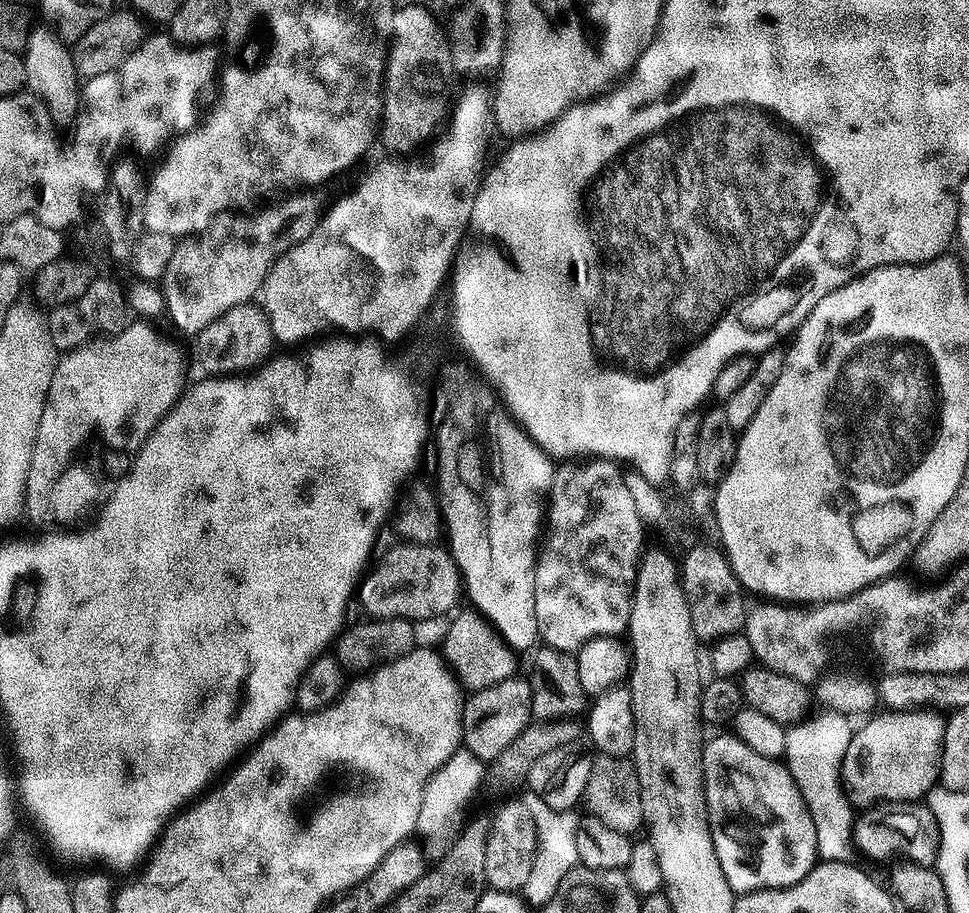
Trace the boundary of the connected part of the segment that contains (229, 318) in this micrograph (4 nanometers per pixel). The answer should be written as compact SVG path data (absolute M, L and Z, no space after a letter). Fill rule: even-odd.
M249 302L234 306L204 330L194 336L196 364L205 377L248 374L273 355L274 337L270 318L259 303Z

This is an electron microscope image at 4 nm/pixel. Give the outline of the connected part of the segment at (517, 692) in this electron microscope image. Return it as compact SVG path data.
M515 674L506 681L498 682L497 685L473 691L465 699L460 727L462 744L479 760L485 762L496 760L522 734L524 728L533 723L532 685L527 679L520 678Z

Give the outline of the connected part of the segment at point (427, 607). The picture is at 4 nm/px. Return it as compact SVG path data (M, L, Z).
M400 542L397 548L392 549L382 560L380 566L371 574L367 575L366 584L368 580L368 616L377 620L410 620L418 621L422 618L434 618L435 616L448 616L452 611L451 608L459 602L460 596L462 600L462 581L460 579L460 571L454 562L451 551L447 547L437 546L434 544L409 544L407 542Z

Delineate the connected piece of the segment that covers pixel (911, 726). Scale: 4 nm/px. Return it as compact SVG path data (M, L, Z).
M924 708L884 710L881 713L881 716L868 718L873 720L853 731L840 768L848 801L860 810L881 802L916 802L927 797L931 788L938 784L945 717L939 711Z

